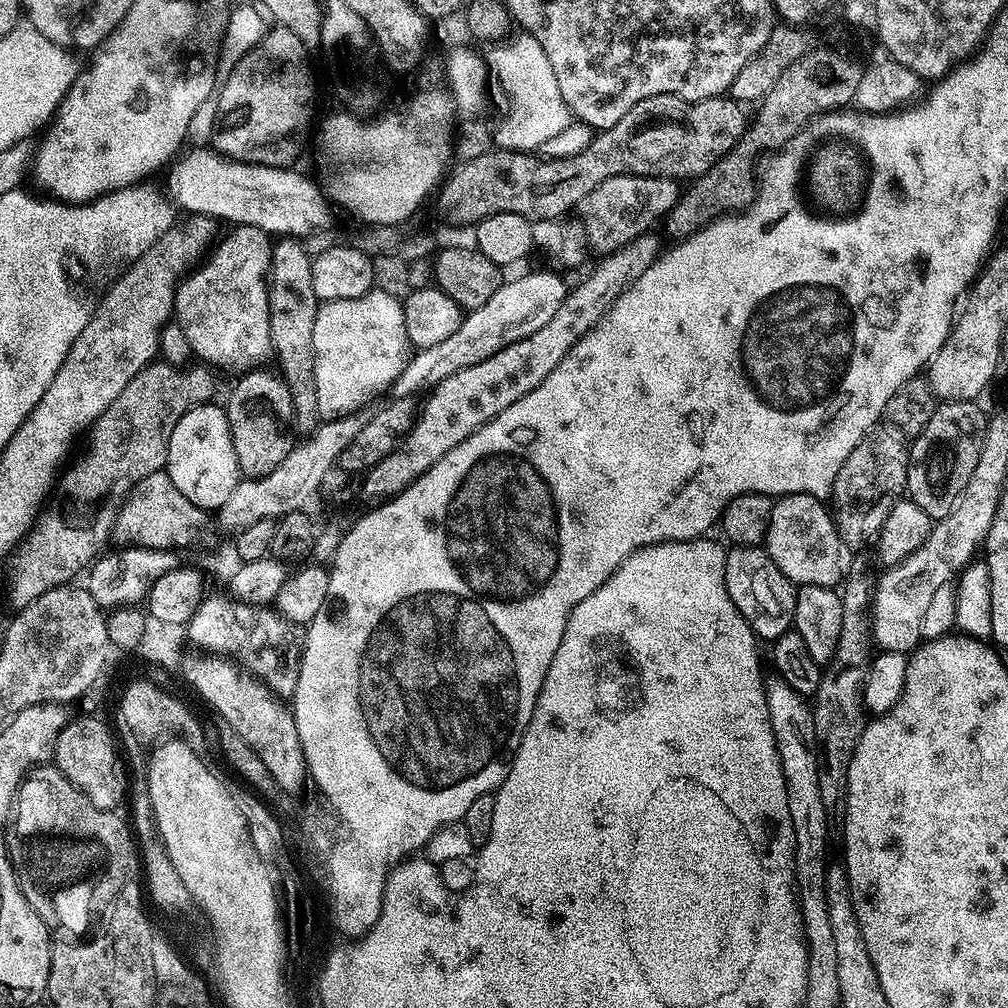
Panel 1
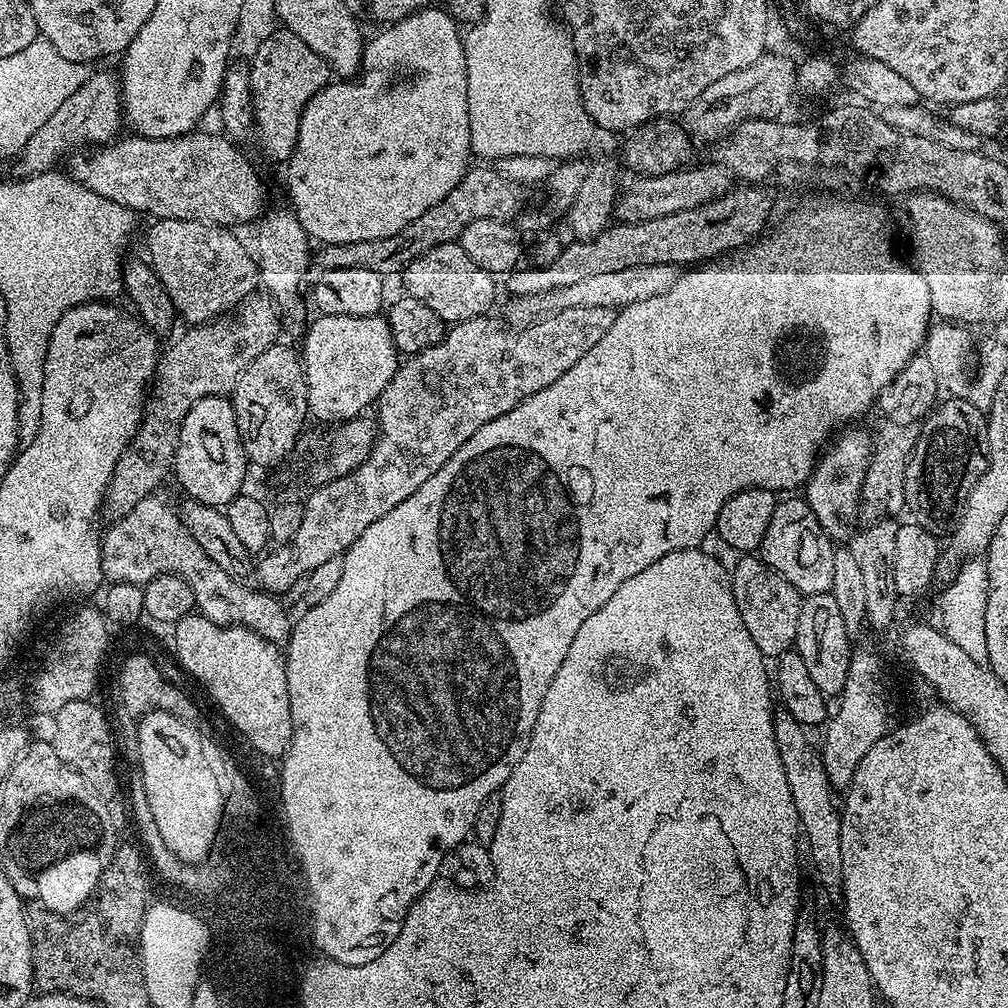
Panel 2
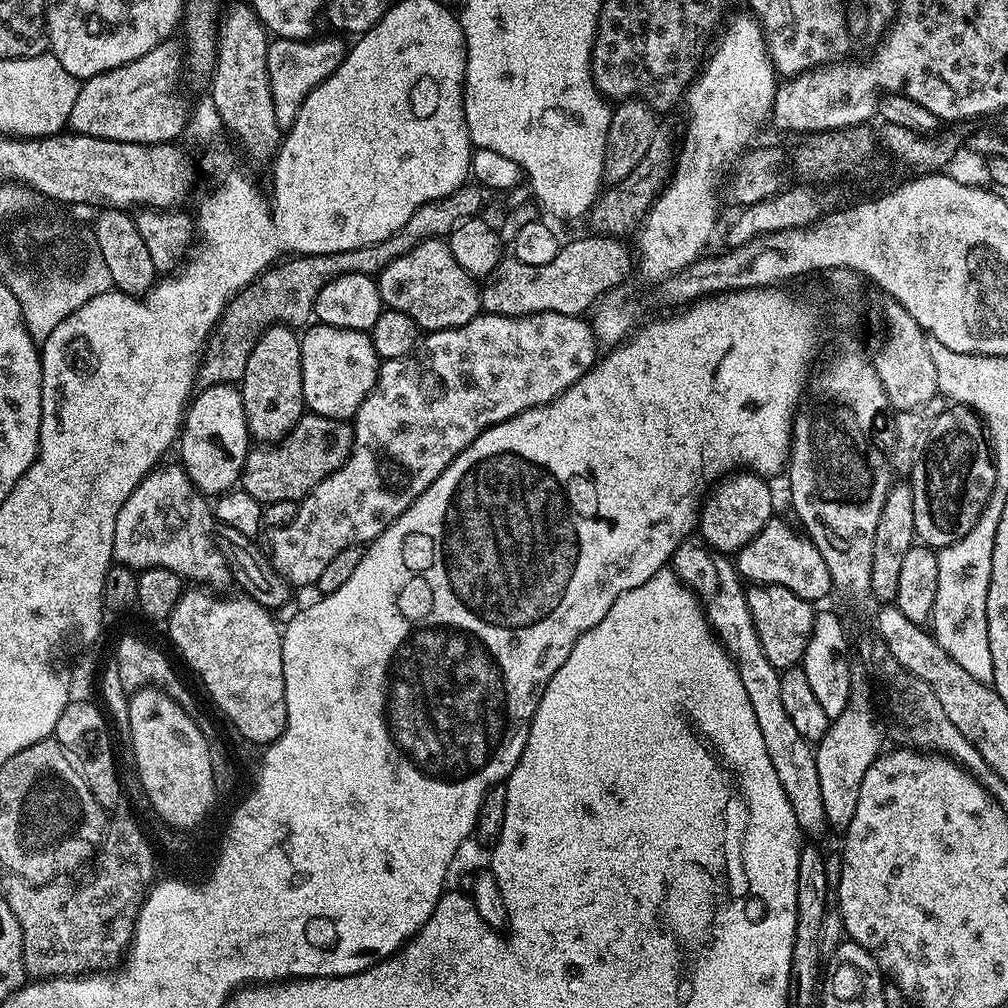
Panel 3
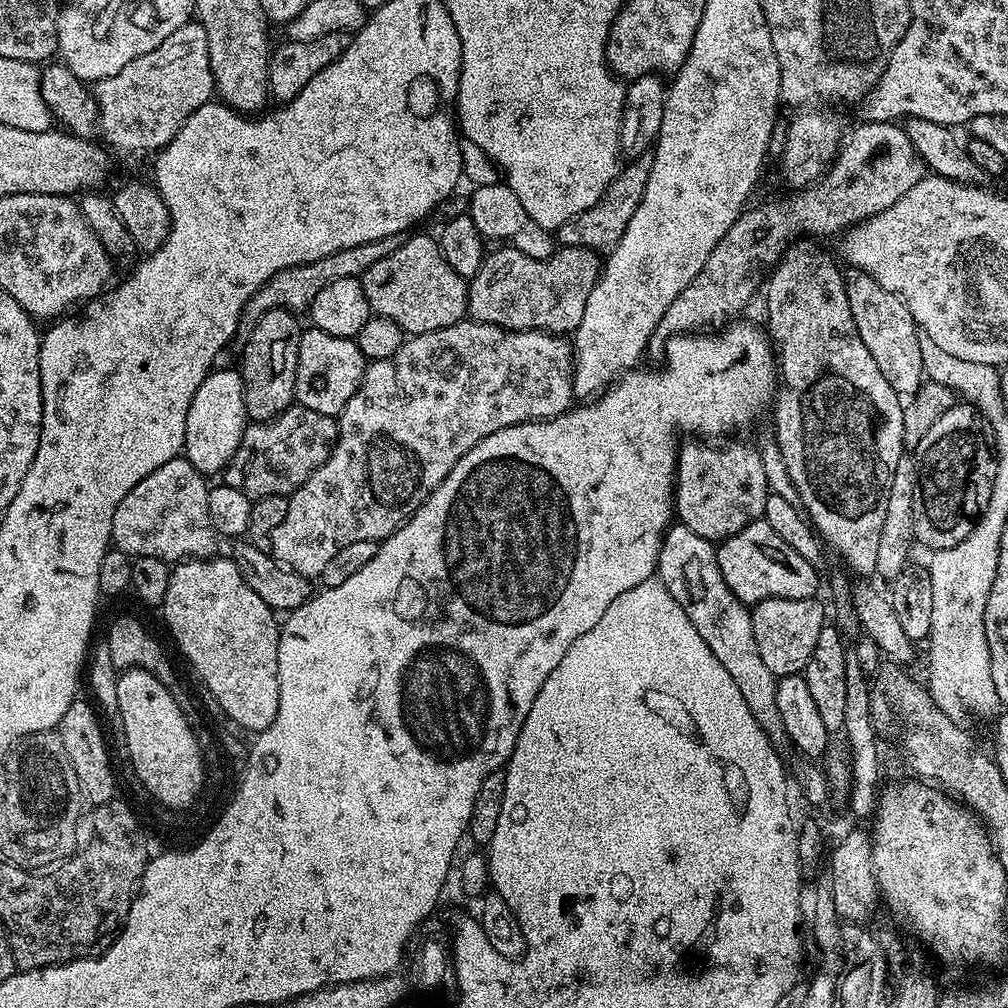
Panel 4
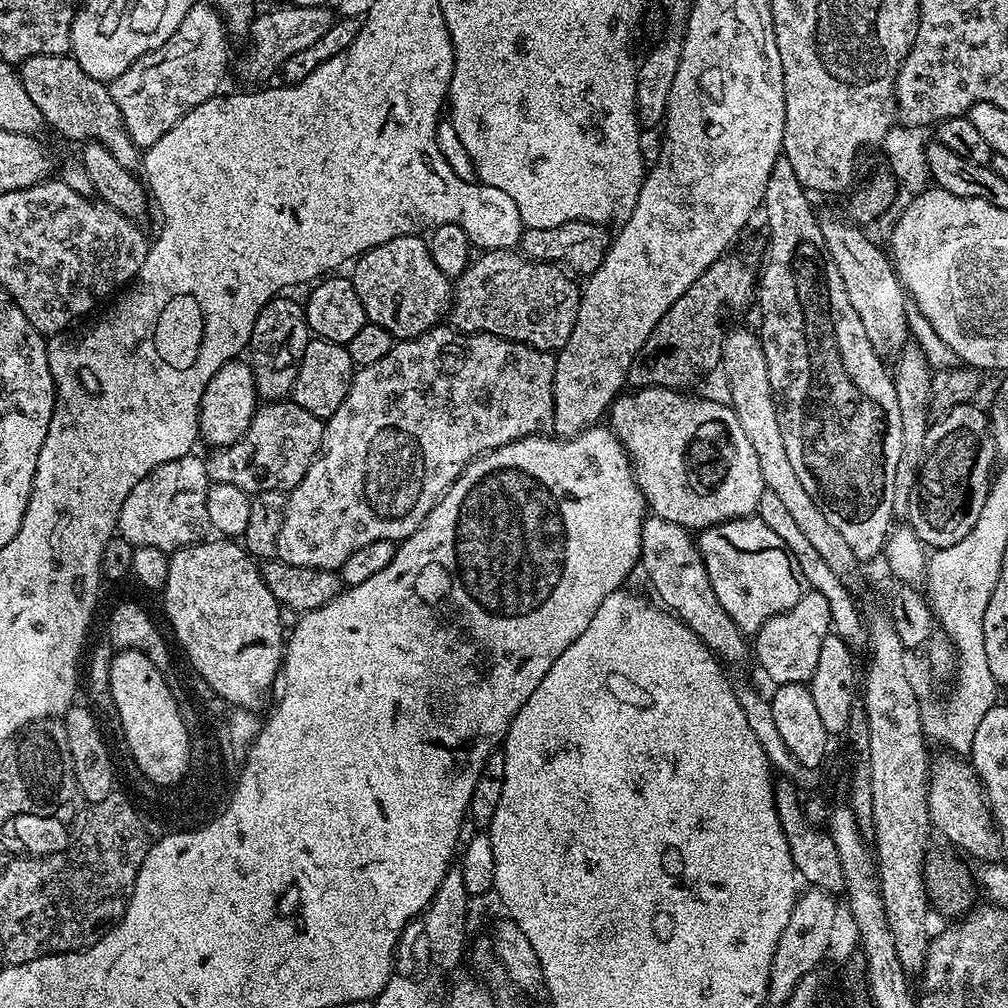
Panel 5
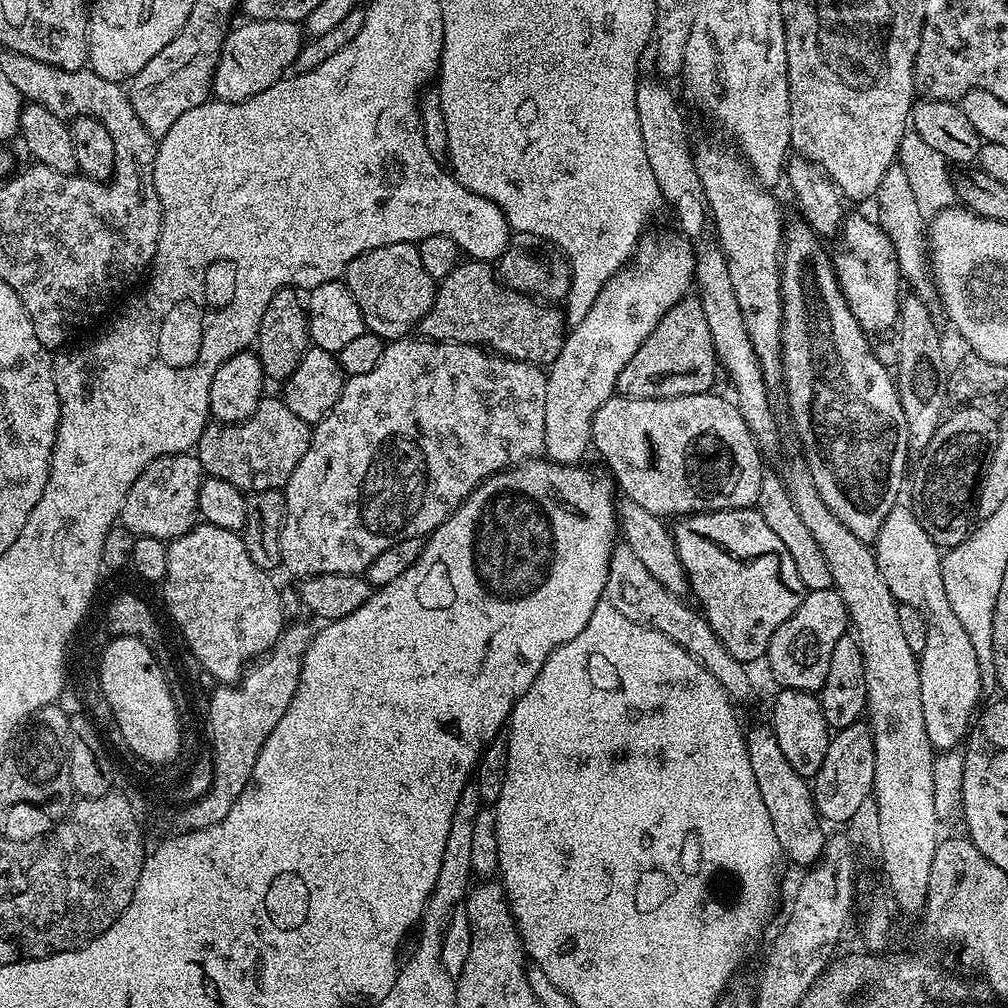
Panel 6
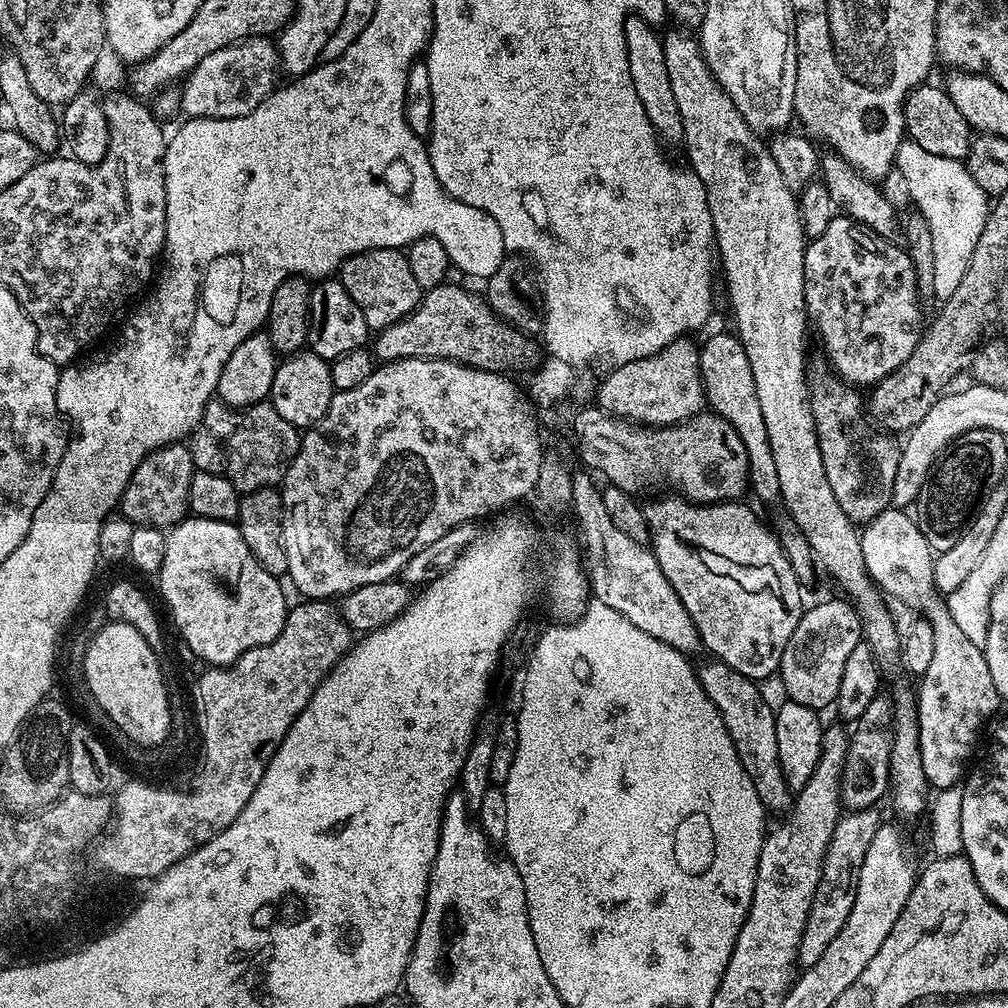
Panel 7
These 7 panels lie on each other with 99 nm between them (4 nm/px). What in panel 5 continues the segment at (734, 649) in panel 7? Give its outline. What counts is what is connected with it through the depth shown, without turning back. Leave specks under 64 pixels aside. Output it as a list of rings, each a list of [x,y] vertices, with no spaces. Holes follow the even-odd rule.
[[[759,518],[727,520],[724,524],[703,529],[698,536],[698,547],[710,584],[714,586],[714,594],[718,594],[718,602],[722,602],[726,614],[734,618],[740,631],[745,634],[755,634],[771,616],[790,610],[794,602],[804,597],[806,585],[802,566],[798,566],[794,554],[784,545],[782,538],[778,538],[778,534],[774,534],[774,530],[770,530],[770,526]]]

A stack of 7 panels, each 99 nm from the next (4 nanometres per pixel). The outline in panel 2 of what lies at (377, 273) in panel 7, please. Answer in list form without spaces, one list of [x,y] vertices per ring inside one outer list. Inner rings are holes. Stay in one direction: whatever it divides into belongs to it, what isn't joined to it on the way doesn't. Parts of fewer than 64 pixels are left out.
[[[445,242],[426,250],[426,254],[414,258],[404,267],[402,279],[403,291],[418,298],[418,302],[426,302],[426,306],[430,306],[430,310],[434,310],[448,326],[491,313],[492,303],[496,300],[497,277],[477,266],[459,242]]]

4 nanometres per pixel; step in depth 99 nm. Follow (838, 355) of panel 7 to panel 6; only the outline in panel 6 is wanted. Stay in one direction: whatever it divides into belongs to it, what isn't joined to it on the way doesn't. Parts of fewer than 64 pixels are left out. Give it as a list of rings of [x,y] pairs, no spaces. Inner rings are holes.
[[[860,212],[845,215],[838,233],[839,240],[841,244],[830,256],[832,268],[854,318],[869,334],[875,333],[875,328],[895,329],[900,314],[902,271],[891,240],[875,219],[867,220]]]

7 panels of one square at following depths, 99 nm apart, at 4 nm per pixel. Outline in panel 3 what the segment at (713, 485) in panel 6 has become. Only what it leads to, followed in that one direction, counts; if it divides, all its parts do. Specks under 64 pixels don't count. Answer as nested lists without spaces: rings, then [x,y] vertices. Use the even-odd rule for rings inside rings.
[[[732,474],[717,483],[700,509],[698,532],[704,543],[721,554],[735,554],[747,546],[773,519],[772,492],[768,484],[765,477],[755,474]]]

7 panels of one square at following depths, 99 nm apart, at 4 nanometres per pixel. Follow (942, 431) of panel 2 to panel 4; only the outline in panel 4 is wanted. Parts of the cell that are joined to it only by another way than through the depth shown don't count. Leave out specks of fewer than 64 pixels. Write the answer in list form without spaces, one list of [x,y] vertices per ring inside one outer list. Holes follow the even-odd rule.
[[[968,402],[948,408],[920,440],[914,490],[915,543],[925,544],[928,550],[958,546],[986,510],[995,473],[996,457],[984,417]]]

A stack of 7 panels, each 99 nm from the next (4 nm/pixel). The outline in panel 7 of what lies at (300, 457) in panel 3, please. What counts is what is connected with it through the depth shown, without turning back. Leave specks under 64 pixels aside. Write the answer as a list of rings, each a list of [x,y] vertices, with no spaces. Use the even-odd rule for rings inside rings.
[[[213,398],[206,406],[198,426],[190,437],[192,449],[192,463],[201,472],[224,476],[235,486],[236,491],[243,494],[253,492],[259,488],[271,488],[279,485],[284,479],[286,470],[296,457],[296,451],[300,448],[298,429],[290,426],[278,410],[274,410],[271,402],[251,404],[249,408],[229,408],[219,398]]]

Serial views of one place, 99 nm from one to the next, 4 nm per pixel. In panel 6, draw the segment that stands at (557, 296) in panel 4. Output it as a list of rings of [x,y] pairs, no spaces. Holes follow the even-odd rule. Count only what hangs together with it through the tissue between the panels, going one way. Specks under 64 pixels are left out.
[[[465,259],[445,280],[439,281],[434,306],[422,318],[418,332],[425,340],[449,340],[452,344],[478,344],[509,360],[528,360],[531,364],[550,366],[558,358],[566,335],[566,316],[552,302],[541,302],[535,295],[518,292],[498,279],[491,263]]]

